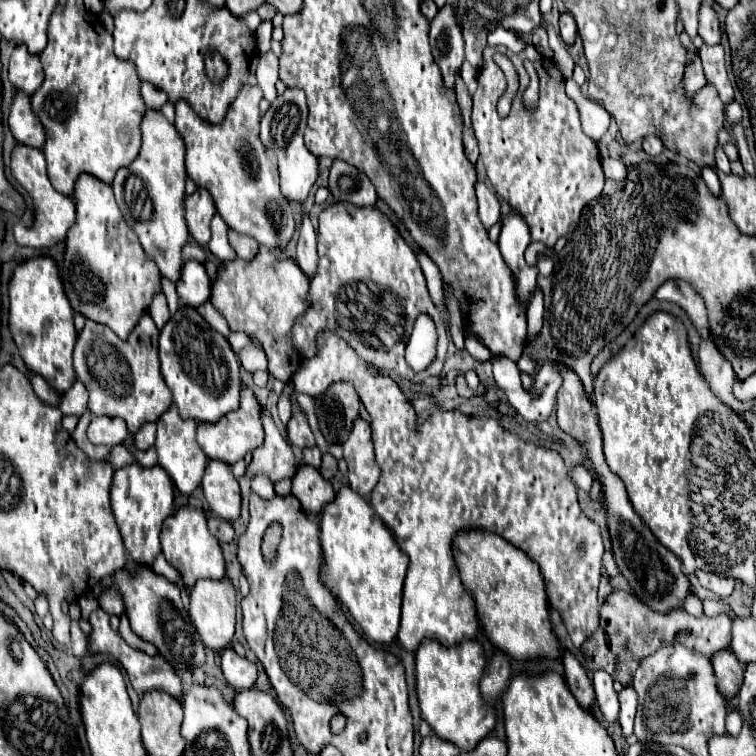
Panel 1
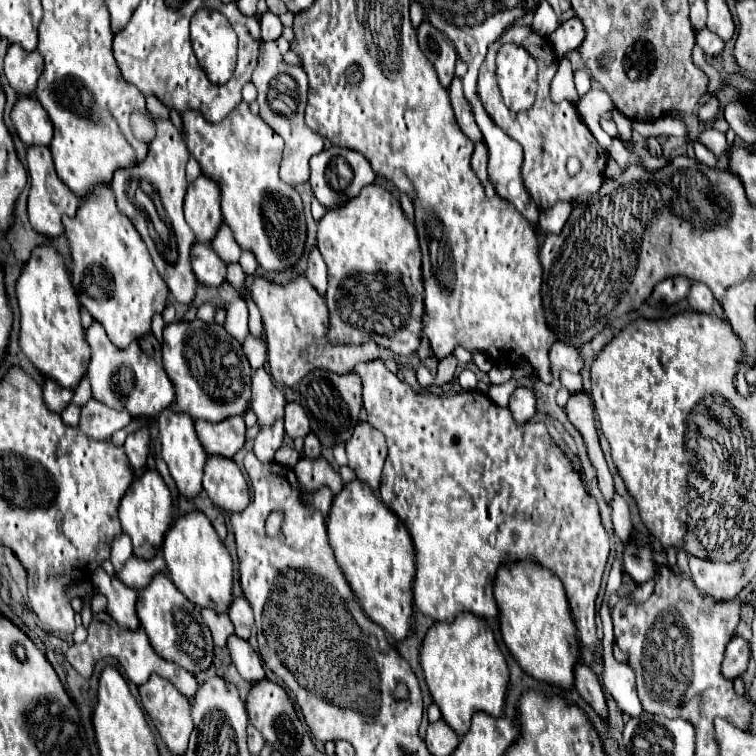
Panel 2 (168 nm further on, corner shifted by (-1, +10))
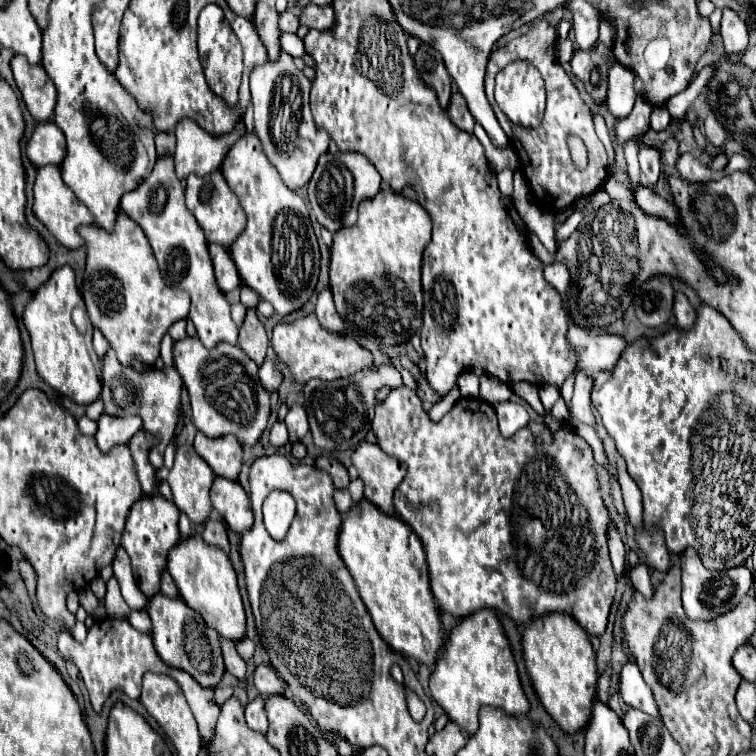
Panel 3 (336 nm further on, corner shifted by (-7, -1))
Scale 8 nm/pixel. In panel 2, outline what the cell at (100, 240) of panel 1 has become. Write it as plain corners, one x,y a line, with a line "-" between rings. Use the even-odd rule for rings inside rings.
101,185
85,197
75,217
65,217
65,235
71,245
71,281
79,303
99,321
113,345
125,349
131,341
151,331
151,319
163,313
169,289
157,273
145,241
133,223
117,209
109,185

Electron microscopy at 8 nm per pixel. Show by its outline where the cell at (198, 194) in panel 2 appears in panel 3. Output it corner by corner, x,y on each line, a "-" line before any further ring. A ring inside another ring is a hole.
219,170
211,172
211,174
203,176
203,178
189,176
187,178
187,188
185,188
185,198
187,198
187,208
193,212
199,226
203,228
207,242
229,248
233,244
233,240
239,236
239,232
243,232
245,212
243,212
237,196
229,190
229,186
223,180

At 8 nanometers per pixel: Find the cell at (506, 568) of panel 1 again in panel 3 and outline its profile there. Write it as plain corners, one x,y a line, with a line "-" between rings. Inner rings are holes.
567,614
533,618
523,632
523,658
533,688
549,716
569,734
585,728
597,690
597,666
589,636
579,622

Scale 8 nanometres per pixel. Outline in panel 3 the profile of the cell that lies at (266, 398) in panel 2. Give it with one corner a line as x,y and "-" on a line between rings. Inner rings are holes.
265,360
259,368
259,380
263,384
263,388
273,394
273,392
279,392
279,386
281,386
281,380
283,380
283,372
279,372
279,364
275,364
273,360

